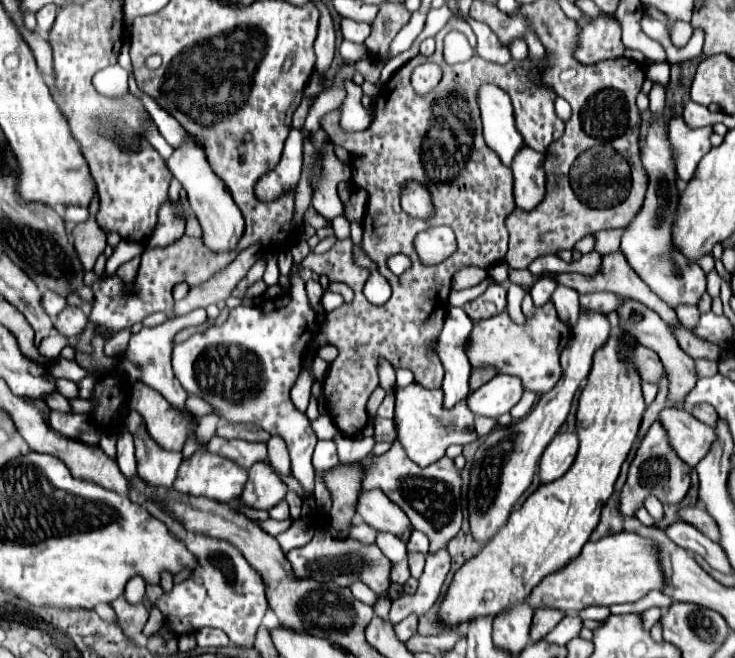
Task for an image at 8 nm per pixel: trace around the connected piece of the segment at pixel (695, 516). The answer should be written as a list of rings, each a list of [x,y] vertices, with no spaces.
[[[698,505],[694,507],[680,507],[678,509],[678,517],[690,525],[694,525],[698,531],[702,531],[706,537],[710,537],[712,541],[718,539],[718,527],[714,523],[714,519],[704,511],[700,509]]]

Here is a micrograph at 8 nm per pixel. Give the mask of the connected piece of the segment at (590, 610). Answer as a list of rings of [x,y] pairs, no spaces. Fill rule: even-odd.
[[[586,607],[586,609],[582,609],[582,611],[578,611],[578,615],[582,617],[582,619],[592,619],[592,621],[604,621],[608,615],[610,615],[610,611],[608,611],[608,607]]]

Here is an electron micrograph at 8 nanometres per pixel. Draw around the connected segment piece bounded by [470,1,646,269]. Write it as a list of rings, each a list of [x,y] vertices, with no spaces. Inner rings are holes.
[[[474,1],[470,15],[490,25],[504,45],[524,35],[524,17],[528,17],[548,49],[544,83],[572,107],[564,135],[546,151],[546,197],[532,211],[514,209],[506,219],[510,231],[506,263],[514,269],[526,269],[536,257],[558,255],[564,249],[572,251],[576,241],[586,235],[604,229],[624,229],[640,211],[646,193],[646,173],[638,155],[640,113],[636,109],[636,95],[644,83],[640,65],[624,57],[598,61],[596,65],[578,63],[572,57],[574,37],[568,37],[568,29],[548,29],[548,17],[538,15],[538,1],[524,5],[518,17],[508,17],[494,5]],[[630,151],[634,151],[634,159]]]

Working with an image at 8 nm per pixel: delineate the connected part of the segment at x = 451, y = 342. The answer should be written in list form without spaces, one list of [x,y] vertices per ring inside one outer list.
[[[450,307],[446,313],[446,323],[438,341],[438,355],[444,365],[444,407],[454,407],[458,401],[468,397],[468,377],[470,361],[464,351],[464,341],[472,331],[472,321],[464,309]]]

